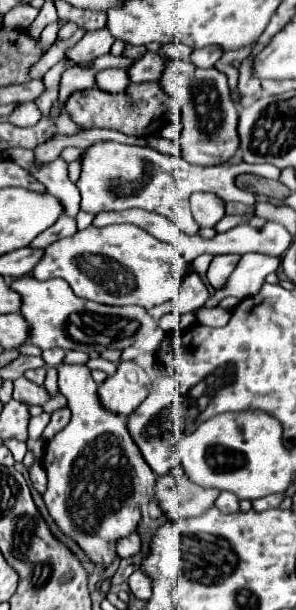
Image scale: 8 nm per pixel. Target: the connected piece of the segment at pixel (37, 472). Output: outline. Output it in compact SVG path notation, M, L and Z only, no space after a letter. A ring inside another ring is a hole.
M35 461L29 469L29 475L33 487L41 494L46 491L47 488L47 476L46 471L40 461Z

